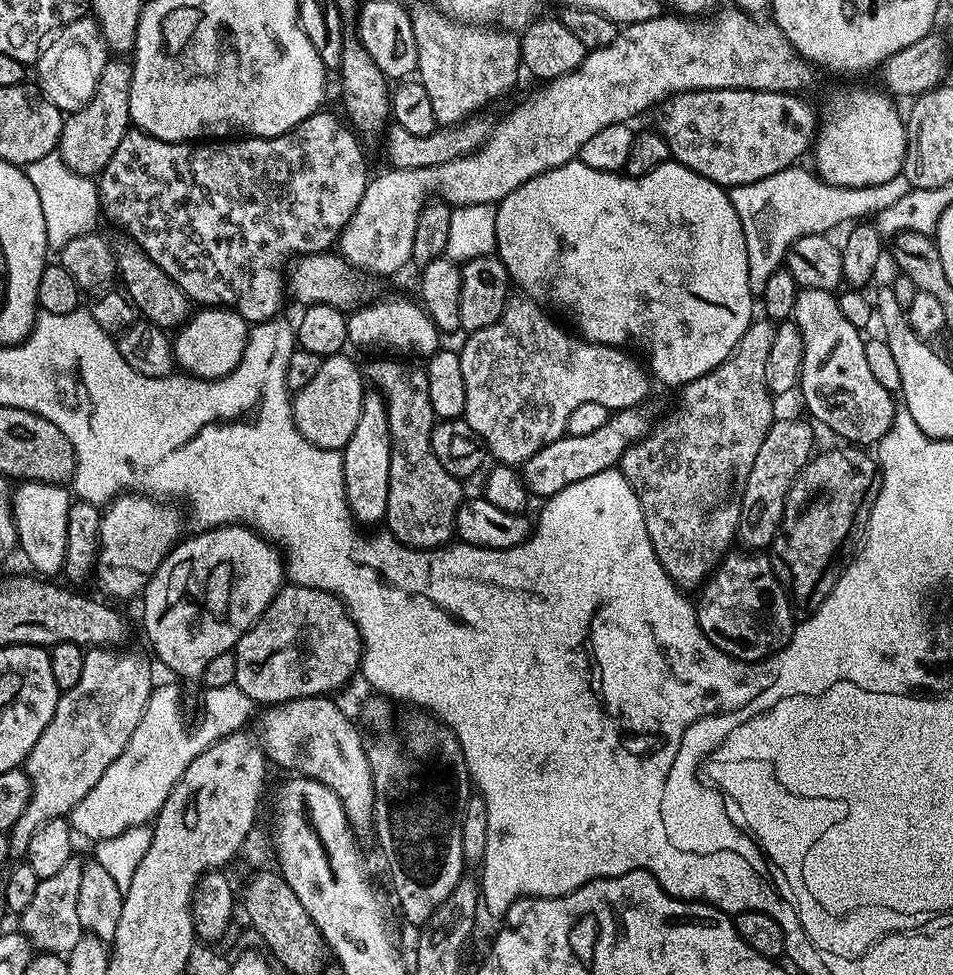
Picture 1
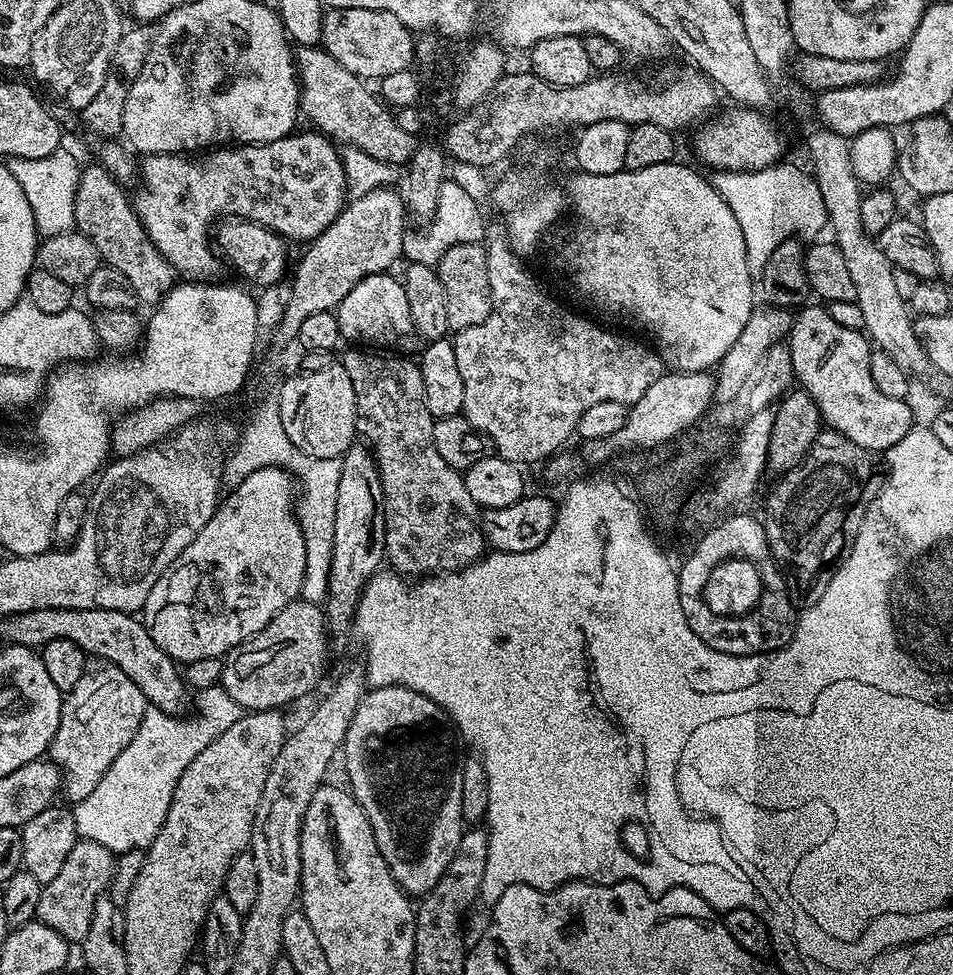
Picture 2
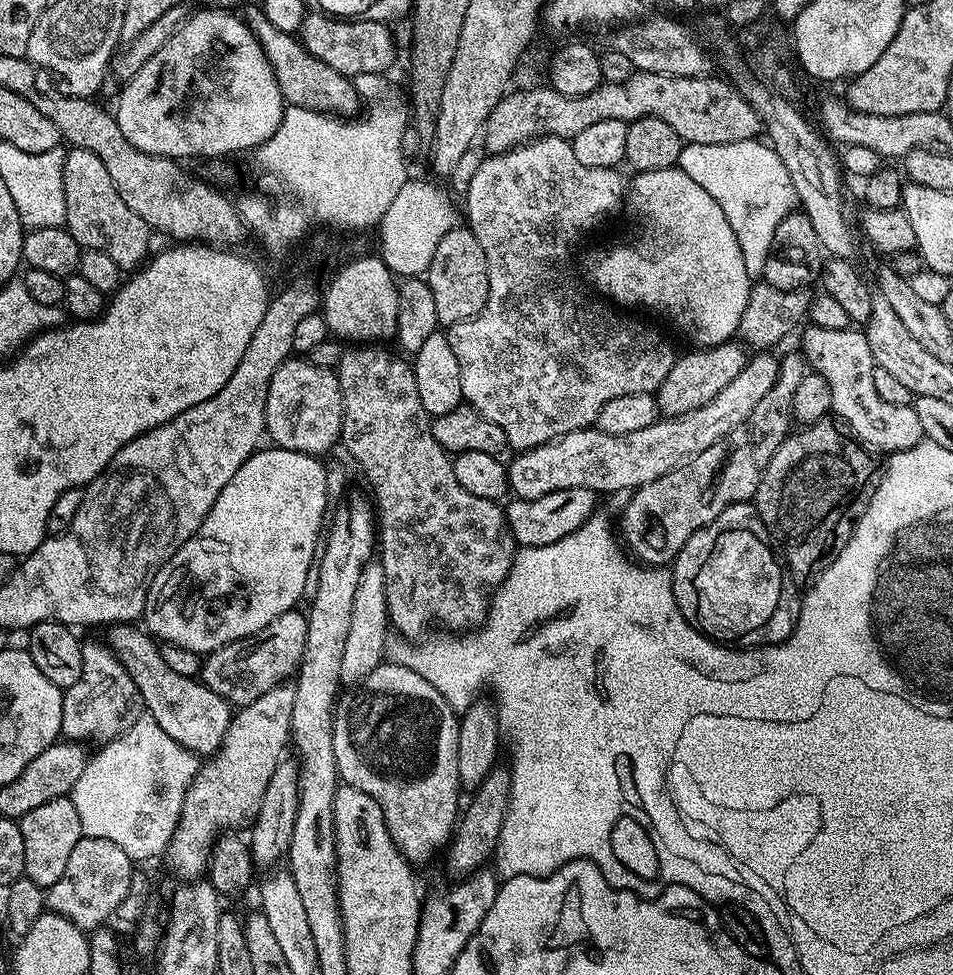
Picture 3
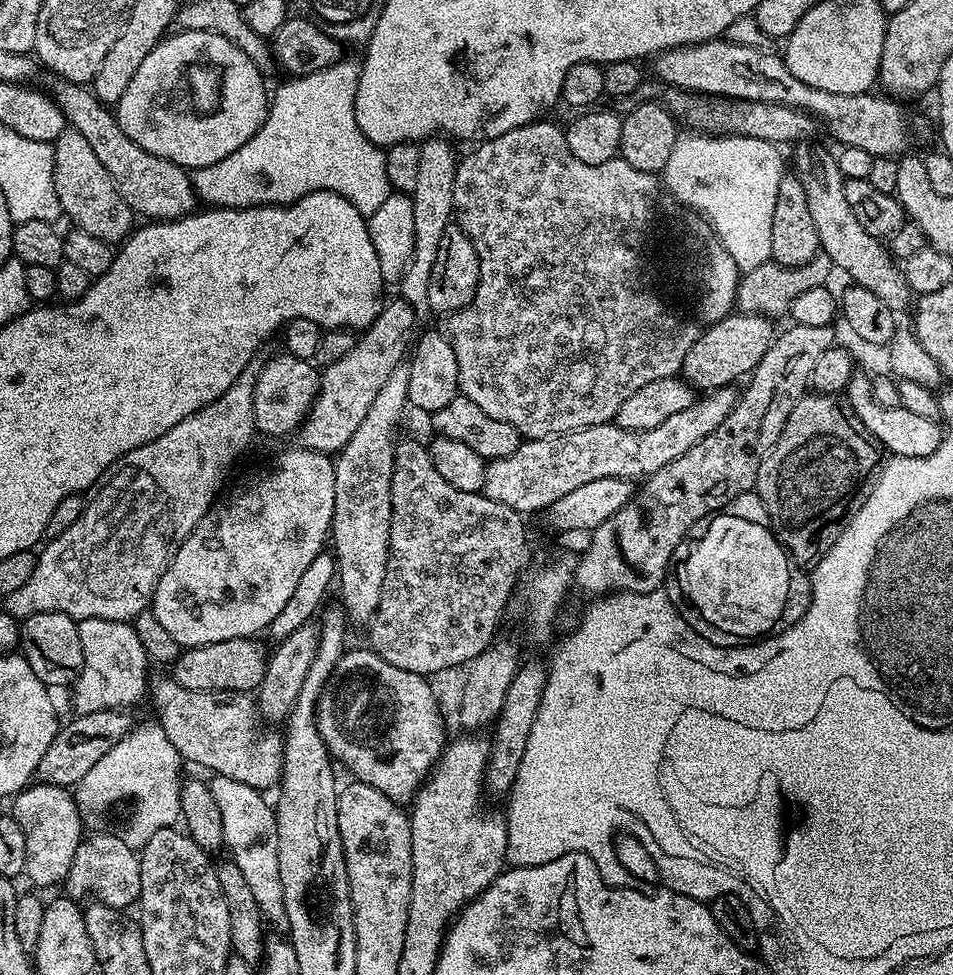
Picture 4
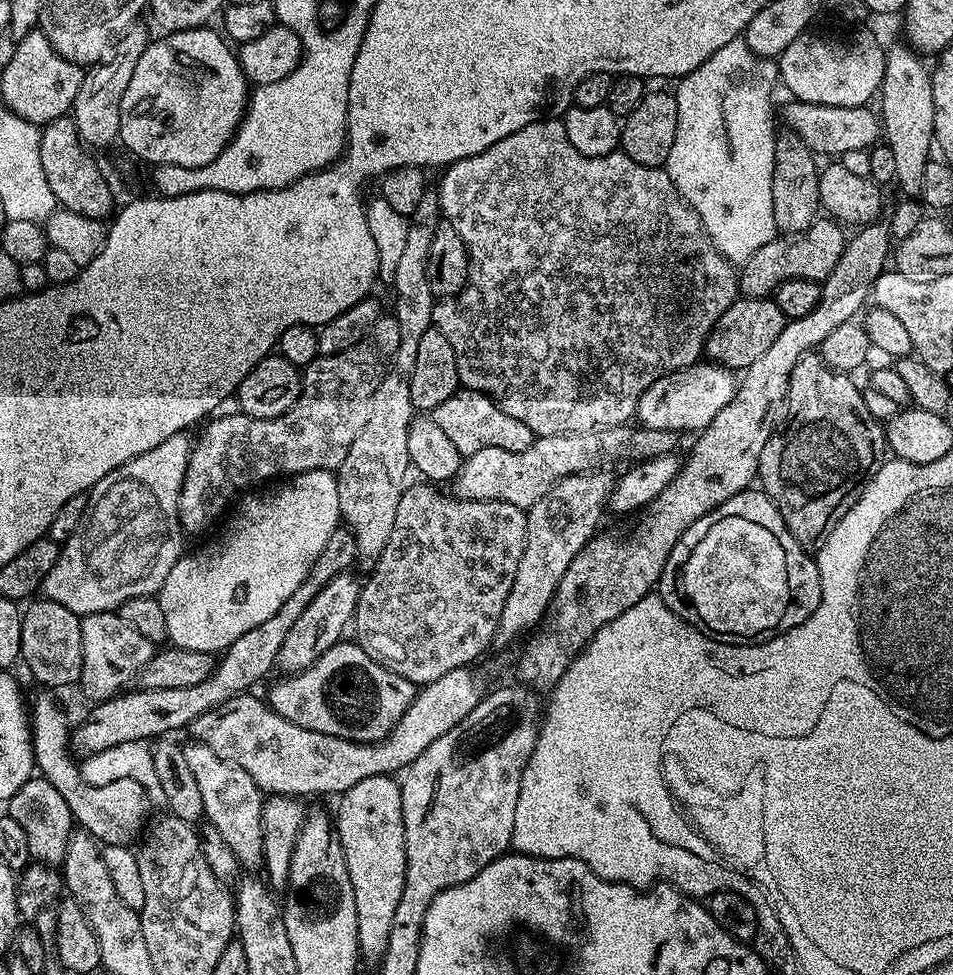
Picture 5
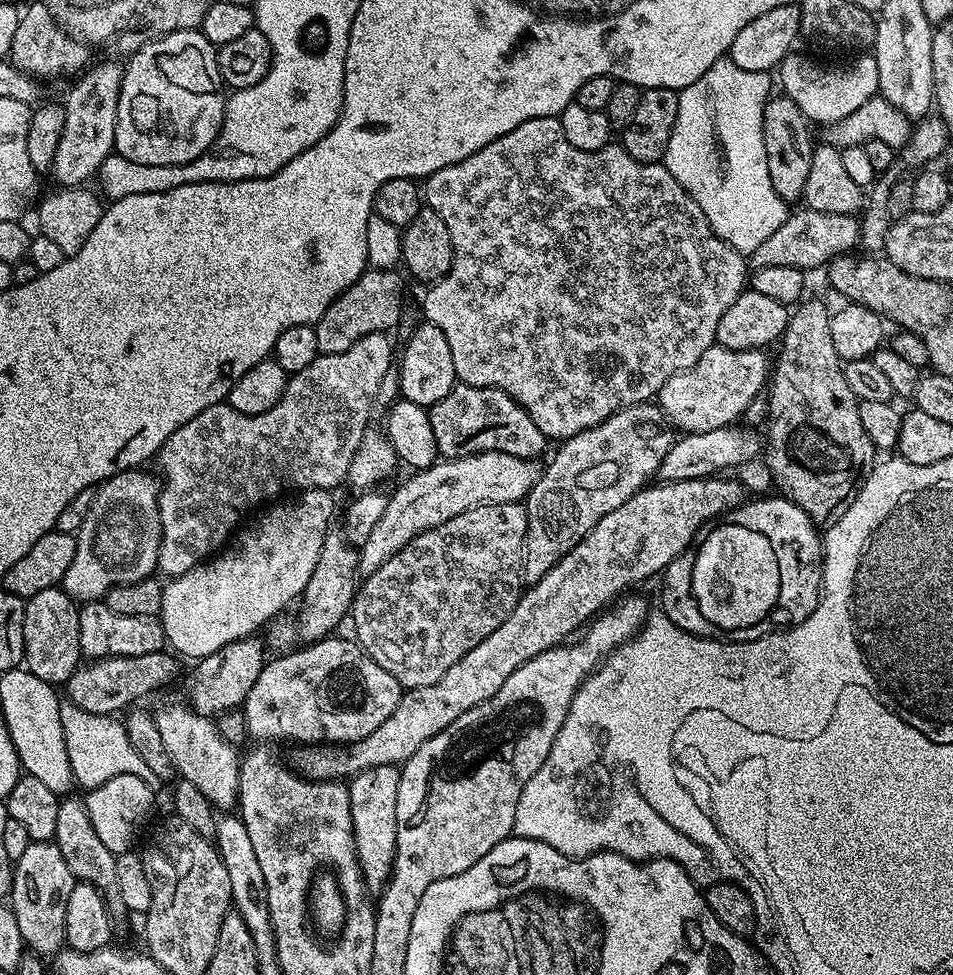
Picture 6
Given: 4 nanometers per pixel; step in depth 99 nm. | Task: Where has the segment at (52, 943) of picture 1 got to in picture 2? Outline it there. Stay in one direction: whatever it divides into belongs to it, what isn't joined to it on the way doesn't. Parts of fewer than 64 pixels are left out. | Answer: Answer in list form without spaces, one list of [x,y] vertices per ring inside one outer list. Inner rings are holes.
[[[77,839],[74,850],[66,858],[65,864],[49,884],[43,885],[38,898],[36,919],[50,930],[58,930],[69,942],[83,942],[90,930],[94,914],[94,902],[109,891],[114,871],[114,854],[98,842]]]

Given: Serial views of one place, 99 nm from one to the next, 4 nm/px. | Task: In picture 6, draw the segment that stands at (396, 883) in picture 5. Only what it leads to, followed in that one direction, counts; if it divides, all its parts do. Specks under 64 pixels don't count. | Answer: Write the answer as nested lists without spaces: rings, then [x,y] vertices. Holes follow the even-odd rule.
[[[397,765],[374,766],[351,777],[347,785],[350,794],[350,818],[356,847],[356,861],[368,884],[369,893],[376,894],[383,889],[392,876],[396,857],[396,834],[398,832],[398,782],[400,768]]]

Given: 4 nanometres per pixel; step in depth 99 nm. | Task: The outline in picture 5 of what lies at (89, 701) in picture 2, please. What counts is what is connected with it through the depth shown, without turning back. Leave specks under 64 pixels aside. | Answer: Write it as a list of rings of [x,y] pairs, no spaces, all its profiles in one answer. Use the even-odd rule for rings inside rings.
[[[95,612],[83,617],[82,626],[82,674],[79,687],[84,688],[92,702],[103,702],[111,696],[119,696],[137,679],[146,662],[150,662],[154,646],[138,630],[132,629],[116,612]]]

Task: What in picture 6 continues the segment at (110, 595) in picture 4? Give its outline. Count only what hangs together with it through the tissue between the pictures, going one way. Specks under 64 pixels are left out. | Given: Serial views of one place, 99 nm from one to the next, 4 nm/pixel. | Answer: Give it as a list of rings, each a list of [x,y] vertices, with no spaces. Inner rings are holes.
[[[129,470],[111,476],[96,488],[96,497],[90,506],[86,522],[75,533],[74,562],[66,570],[62,587],[77,602],[100,602],[114,586],[147,580],[157,571],[160,553],[160,489],[157,477],[145,470]]]

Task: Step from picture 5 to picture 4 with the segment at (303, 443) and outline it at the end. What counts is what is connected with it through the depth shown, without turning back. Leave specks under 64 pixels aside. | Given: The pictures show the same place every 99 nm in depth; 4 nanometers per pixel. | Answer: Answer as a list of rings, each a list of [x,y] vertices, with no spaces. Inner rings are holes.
[[[393,298],[389,304],[387,301],[381,307],[376,321],[368,328],[363,329],[362,335],[357,339],[354,350],[350,350],[350,354],[338,358],[338,362],[323,365],[320,372],[320,389],[316,391],[316,400],[304,423],[298,429],[299,447],[325,454],[338,454],[344,449],[346,442],[350,442],[350,438],[354,438],[354,430],[358,430],[358,426],[362,426],[362,418],[366,418],[366,410],[370,410],[370,402],[374,402],[374,397],[378,395],[378,390],[382,390],[386,378],[390,378],[390,374],[397,366],[405,363],[418,332],[416,323],[418,323],[418,317],[414,309],[404,300]]]

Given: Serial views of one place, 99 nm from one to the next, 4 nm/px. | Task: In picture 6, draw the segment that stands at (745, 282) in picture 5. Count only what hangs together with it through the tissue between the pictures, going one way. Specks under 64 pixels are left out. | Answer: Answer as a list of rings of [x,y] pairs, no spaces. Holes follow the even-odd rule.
[[[805,207],[804,212],[793,211],[750,254],[750,264],[753,269],[765,268],[766,266],[794,266],[811,270],[811,268],[823,269],[831,264],[833,258],[842,256],[853,251],[860,243],[860,221],[856,216],[846,214],[830,214],[829,212],[819,212],[810,207]]]

